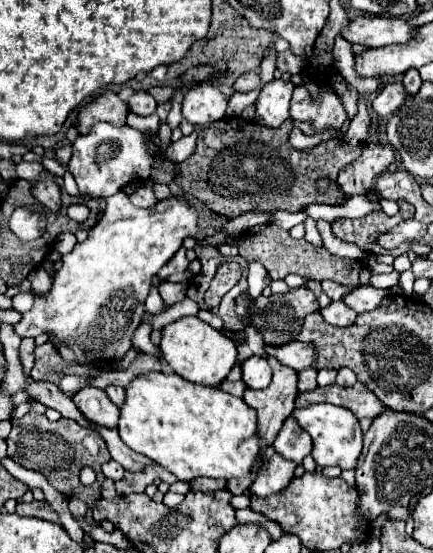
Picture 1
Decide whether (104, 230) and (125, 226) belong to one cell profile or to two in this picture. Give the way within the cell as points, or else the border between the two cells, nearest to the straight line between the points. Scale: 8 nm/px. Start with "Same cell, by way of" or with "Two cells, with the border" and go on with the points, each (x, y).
Same cell, by way of (114, 227)

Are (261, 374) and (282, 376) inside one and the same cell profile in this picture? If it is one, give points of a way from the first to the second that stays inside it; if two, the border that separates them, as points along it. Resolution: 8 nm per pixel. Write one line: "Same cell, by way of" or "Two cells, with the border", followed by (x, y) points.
Two cells, with the border (246, 388), (261, 390), (267, 388), (271, 384), (272, 369), (269, 365), (268, 358)

